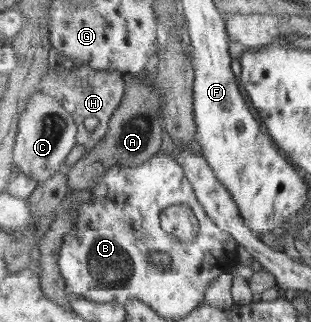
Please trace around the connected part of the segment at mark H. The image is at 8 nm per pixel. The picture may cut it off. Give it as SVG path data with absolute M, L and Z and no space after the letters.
M86 64L59 65L54 72L49 72L40 82L40 92L60 100L77 124L78 145L83 145L90 153L98 141L105 139L110 132L110 122L126 92L126 74L118 71L96 70Z

